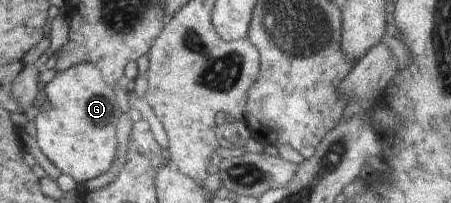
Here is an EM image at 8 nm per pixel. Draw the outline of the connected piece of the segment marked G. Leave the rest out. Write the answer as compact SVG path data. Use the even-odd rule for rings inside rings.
M89 62L77 64L57 73L44 89L50 101L49 110L39 112L35 118L36 141L41 152L61 170L69 174L77 183L84 183L103 176L115 162L117 156L116 127L123 110L112 87L103 80L101 71Z

